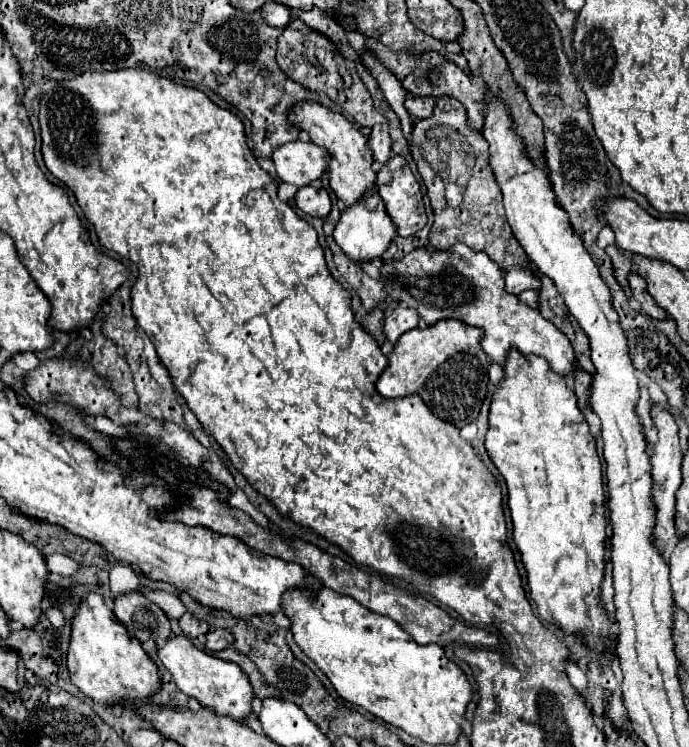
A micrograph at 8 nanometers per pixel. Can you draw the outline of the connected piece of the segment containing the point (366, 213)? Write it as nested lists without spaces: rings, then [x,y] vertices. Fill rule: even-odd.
[[[371,192],[371,196],[363,196],[363,200],[355,202],[353,206],[347,206],[341,212],[341,218],[333,230],[335,242],[341,246],[341,250],[353,260],[353,262],[363,262],[371,258],[381,258],[387,246],[391,244],[393,236],[397,234],[391,218],[385,212],[383,200],[379,198],[377,192]]]

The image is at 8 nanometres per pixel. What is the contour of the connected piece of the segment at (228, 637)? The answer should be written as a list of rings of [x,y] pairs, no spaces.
[[[217,628],[217,630],[209,630],[207,632],[207,642],[205,642],[205,648],[211,650],[211,652],[219,652],[219,650],[225,650],[233,644],[233,634],[229,630],[223,630],[223,628]]]

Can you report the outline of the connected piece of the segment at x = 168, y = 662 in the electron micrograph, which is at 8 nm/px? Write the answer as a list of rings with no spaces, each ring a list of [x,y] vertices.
[[[171,636],[163,646],[157,648],[157,656],[163,662],[163,666],[171,672],[177,688],[187,696],[197,698],[201,706],[213,708],[219,716],[229,716],[239,722],[245,722],[245,716],[253,712],[253,688],[235,662],[225,662],[205,654],[203,650],[197,650],[185,636]]]

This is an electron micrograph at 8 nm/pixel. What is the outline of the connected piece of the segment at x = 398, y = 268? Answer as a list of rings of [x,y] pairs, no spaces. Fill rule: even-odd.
[[[429,244],[411,250],[401,260],[383,262],[381,276],[385,278],[387,296],[415,308],[427,326],[445,318],[457,318],[469,326],[481,328],[481,348],[493,362],[503,364],[507,352],[517,346],[521,354],[537,354],[545,358],[557,374],[573,378],[575,354],[569,338],[557,330],[555,324],[545,320],[539,310],[529,308],[515,294],[505,292],[501,268],[485,252],[473,252],[465,244],[455,244],[447,250]]]

